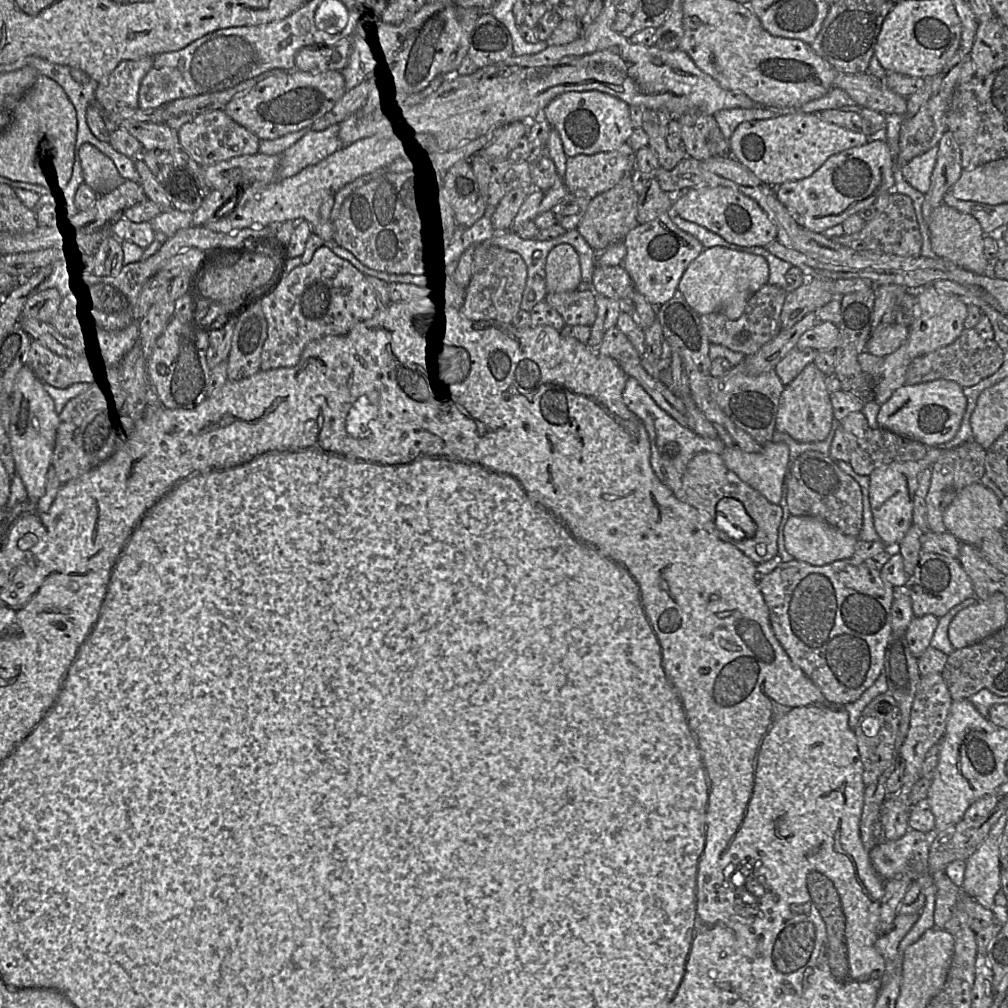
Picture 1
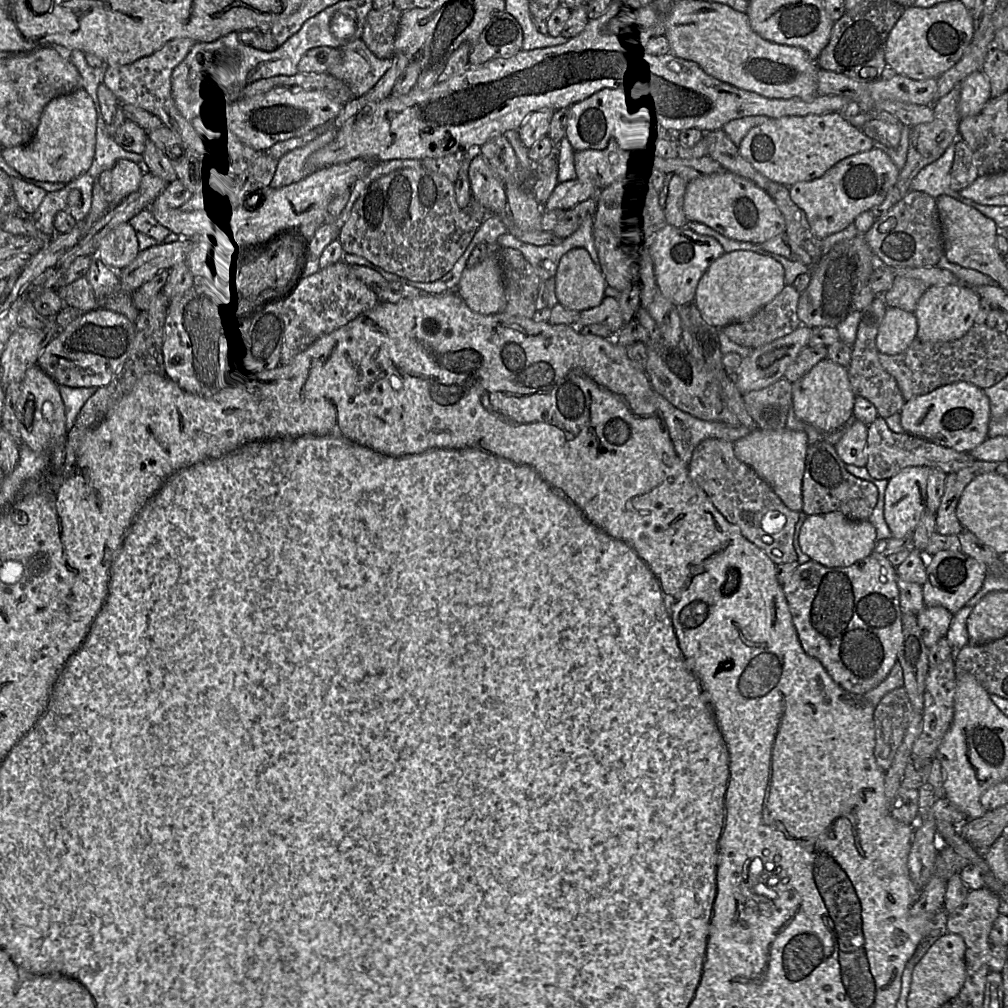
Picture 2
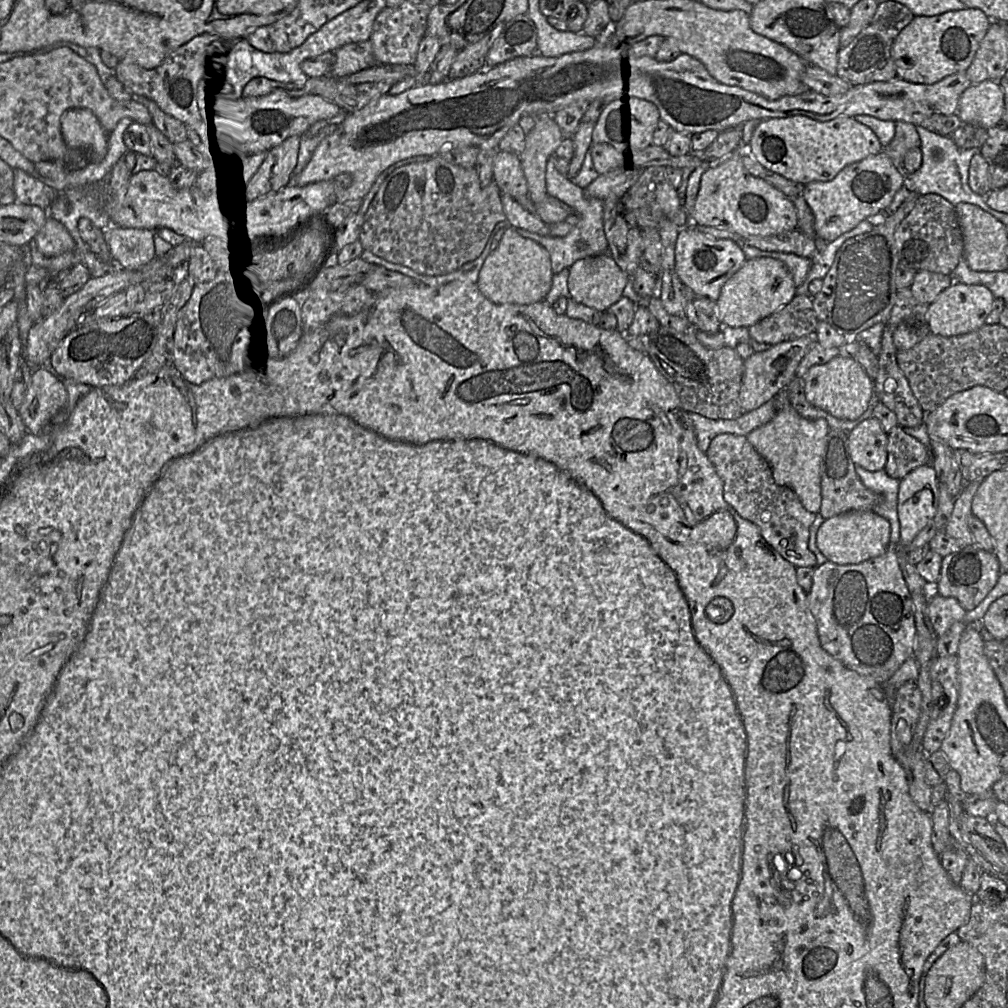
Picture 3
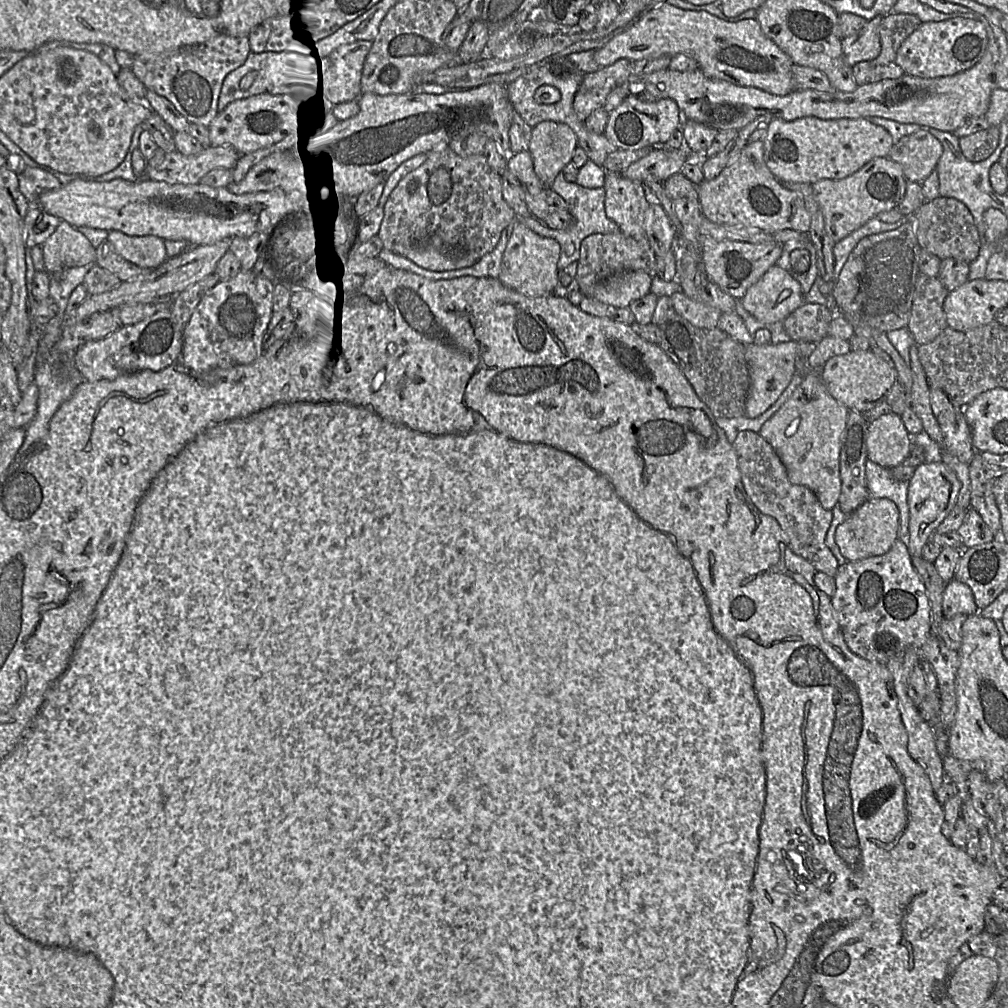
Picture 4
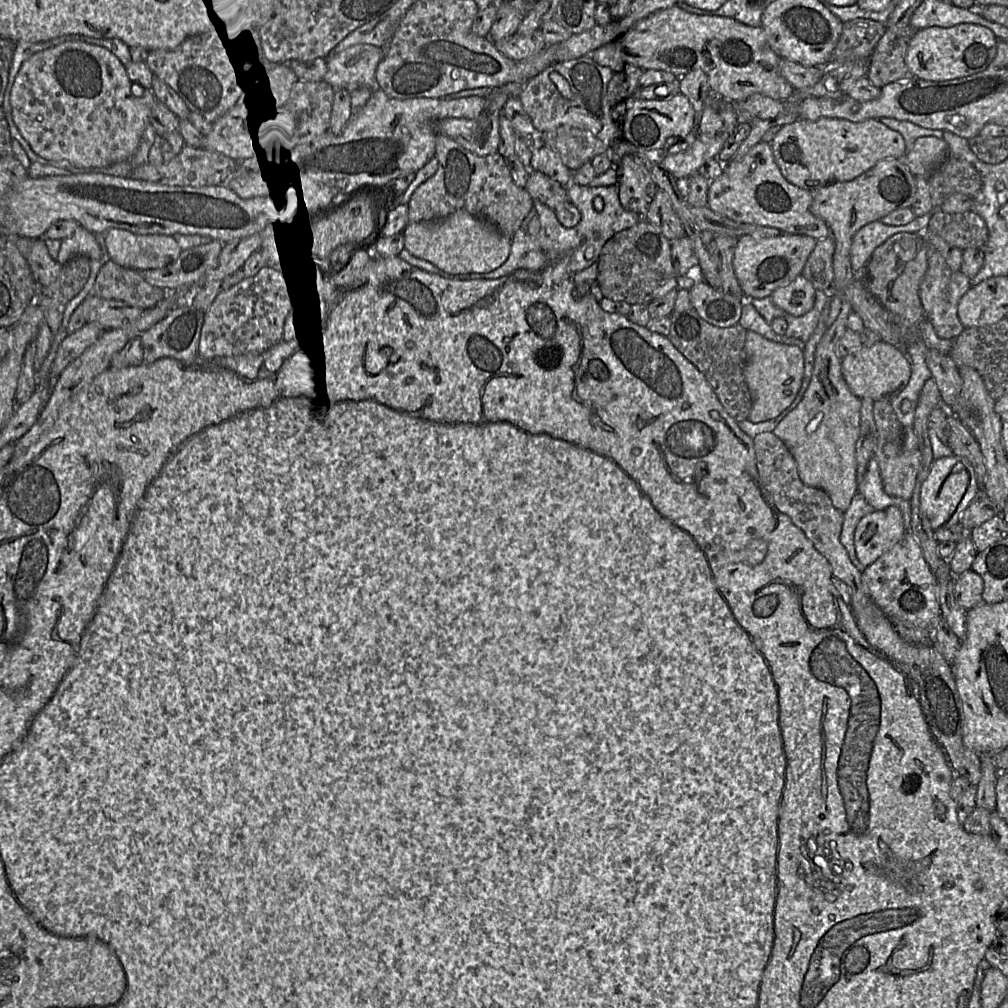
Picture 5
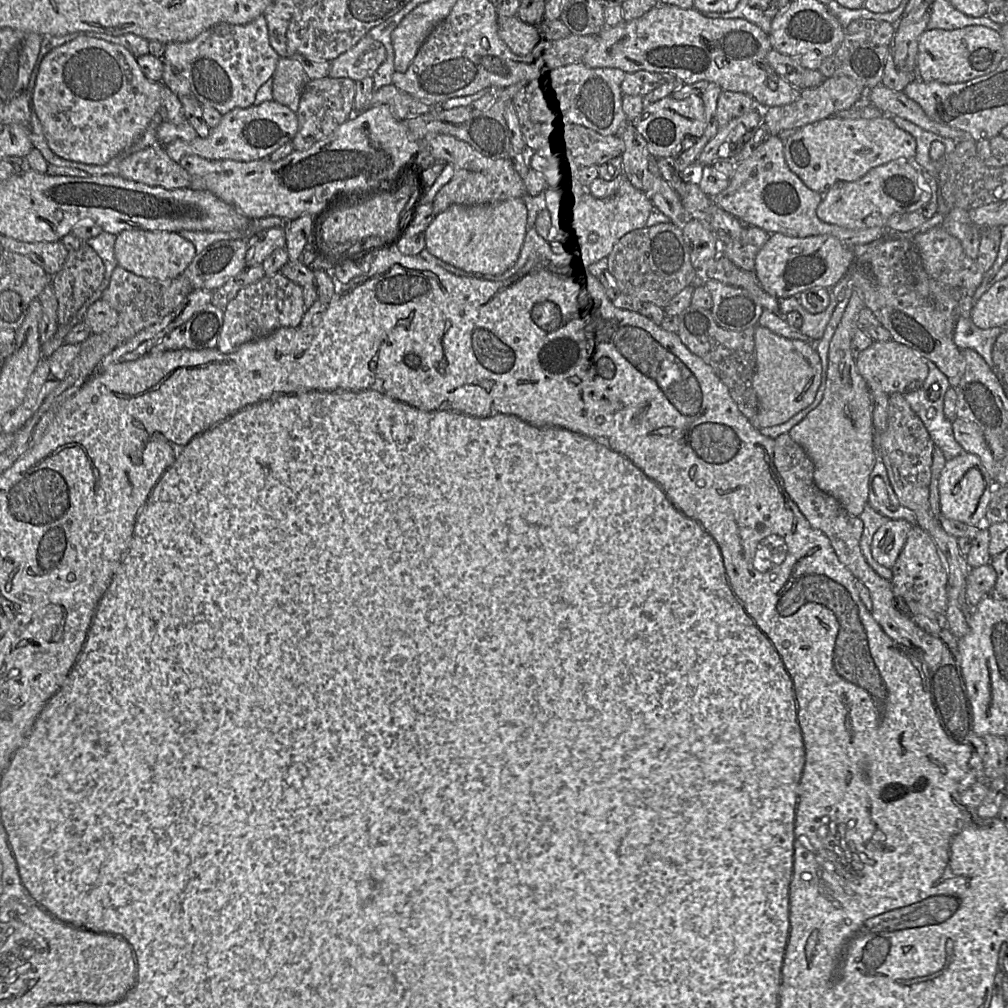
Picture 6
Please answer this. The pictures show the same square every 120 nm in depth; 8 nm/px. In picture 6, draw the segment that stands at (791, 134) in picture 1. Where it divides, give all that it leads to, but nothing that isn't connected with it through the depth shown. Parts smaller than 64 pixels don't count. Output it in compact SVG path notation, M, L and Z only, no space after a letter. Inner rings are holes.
M883 115L872 119L850 119L829 117L797 129L789 138L784 140L784 157L787 165L811 190L824 194L840 182L853 182L870 170L894 161L912 162L916 155L917 143L915 138L899 128L893 118Z

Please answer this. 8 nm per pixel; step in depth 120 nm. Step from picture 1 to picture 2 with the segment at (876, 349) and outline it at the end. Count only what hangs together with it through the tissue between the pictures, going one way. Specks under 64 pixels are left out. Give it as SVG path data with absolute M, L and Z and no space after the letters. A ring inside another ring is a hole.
M887 308L876 336L880 354L897 355L916 340L918 323L913 312Z

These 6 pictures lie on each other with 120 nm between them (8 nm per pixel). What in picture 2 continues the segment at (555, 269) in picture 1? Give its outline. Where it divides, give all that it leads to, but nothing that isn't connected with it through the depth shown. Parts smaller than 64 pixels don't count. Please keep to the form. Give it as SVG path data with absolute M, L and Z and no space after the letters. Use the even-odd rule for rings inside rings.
M585 249L565 253L554 279L558 303L567 309L581 312L599 306L606 297L607 283L601 268Z

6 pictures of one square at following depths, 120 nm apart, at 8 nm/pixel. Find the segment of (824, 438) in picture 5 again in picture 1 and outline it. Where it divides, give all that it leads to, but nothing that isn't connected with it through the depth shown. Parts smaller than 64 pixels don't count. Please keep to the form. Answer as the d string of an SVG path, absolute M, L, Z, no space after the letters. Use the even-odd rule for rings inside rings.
M768 442L757 453L748 453L737 446L726 447L721 453L725 466L742 481L761 493L769 502L781 506L785 500L784 484L790 463L790 448L783 442Z

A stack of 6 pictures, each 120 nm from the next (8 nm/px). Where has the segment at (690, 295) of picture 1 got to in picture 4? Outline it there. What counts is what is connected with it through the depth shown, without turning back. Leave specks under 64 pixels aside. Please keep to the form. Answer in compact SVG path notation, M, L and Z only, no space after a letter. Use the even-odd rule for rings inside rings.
M777 265L753 284L738 300L758 321L772 324L783 321L804 302L800 283Z

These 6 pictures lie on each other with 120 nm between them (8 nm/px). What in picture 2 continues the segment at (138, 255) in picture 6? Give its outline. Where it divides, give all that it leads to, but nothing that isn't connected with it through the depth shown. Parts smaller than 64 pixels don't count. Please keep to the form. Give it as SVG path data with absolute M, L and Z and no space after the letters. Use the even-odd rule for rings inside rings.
M129 222L113 228L100 242L93 254L107 266L122 270L138 256L140 252L137 231Z

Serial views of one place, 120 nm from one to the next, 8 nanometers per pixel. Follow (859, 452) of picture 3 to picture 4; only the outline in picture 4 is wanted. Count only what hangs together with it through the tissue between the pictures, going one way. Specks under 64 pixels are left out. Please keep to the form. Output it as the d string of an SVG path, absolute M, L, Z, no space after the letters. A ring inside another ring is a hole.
M888 413L869 423L867 436L867 459L884 468L900 465L909 455L914 438L906 430L900 415Z

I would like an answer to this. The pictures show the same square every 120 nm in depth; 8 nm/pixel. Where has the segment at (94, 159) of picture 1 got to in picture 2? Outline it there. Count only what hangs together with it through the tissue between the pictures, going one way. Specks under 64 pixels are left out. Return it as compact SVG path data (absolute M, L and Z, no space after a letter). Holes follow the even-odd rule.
M119 160L111 169L102 171L98 178L106 193L110 206L117 205L125 197L139 189L143 171L137 163Z

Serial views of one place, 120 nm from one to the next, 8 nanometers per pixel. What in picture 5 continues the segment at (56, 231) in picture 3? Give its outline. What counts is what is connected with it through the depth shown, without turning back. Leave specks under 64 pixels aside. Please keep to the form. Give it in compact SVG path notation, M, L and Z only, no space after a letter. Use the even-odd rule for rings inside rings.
M78 226L71 237L61 240L56 260L63 265L76 256L86 256L91 261L101 258L101 247L95 234L82 226Z

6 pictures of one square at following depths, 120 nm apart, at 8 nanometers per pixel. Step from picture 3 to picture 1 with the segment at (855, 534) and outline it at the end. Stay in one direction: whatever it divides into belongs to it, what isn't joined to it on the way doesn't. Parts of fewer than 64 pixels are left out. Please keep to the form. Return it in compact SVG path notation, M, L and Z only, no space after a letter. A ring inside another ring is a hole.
M790 515L783 528L783 537L786 551L795 560L814 566L852 558L859 541L858 537L845 535L824 520L813 516Z

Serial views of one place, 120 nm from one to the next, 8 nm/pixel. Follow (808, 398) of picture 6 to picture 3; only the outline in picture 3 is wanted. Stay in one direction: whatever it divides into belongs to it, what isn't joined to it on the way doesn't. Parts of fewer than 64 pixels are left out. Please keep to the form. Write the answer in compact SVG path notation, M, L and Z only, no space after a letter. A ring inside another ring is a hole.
M816 333L772 345L769 349L753 353L744 362L744 372L739 394L744 412L750 412L771 401L780 391L787 388L795 377L803 357L816 345Z

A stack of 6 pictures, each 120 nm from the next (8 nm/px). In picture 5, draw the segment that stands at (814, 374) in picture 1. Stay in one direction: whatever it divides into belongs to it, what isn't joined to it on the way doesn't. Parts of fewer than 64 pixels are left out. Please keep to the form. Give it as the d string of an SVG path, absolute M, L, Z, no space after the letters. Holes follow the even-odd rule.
M879 341L842 358L841 372L847 386L858 398L891 401L908 384L911 378L911 363L901 348Z

